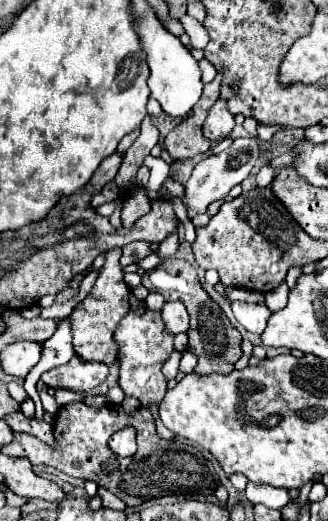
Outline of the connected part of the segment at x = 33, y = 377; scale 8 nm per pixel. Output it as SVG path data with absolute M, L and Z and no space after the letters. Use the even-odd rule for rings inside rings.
M69 315L59 321L59 327L57 327L55 335L43 343L41 361L29 371L29 375L25 377L25 383L23 383L25 391L29 393L29 397L35 403L35 417L41 420L43 420L45 410L43 409L38 391L35 389L35 383L39 381L39 377L45 371L49 371L49 369L53 369L57 365L69 363L69 359L75 355L73 343L71 343L73 341L73 333L71 333L71 325L69 323L71 323Z

